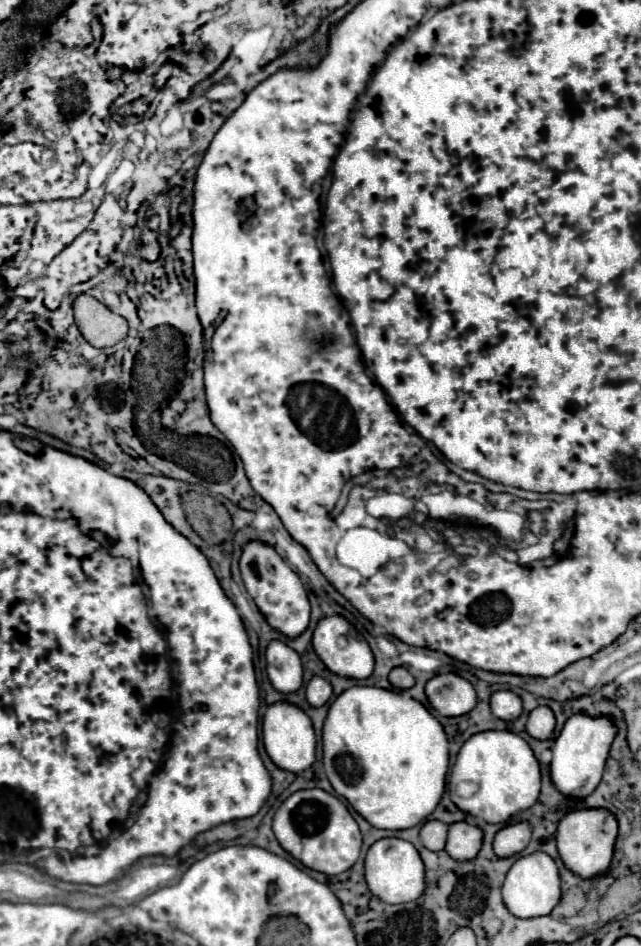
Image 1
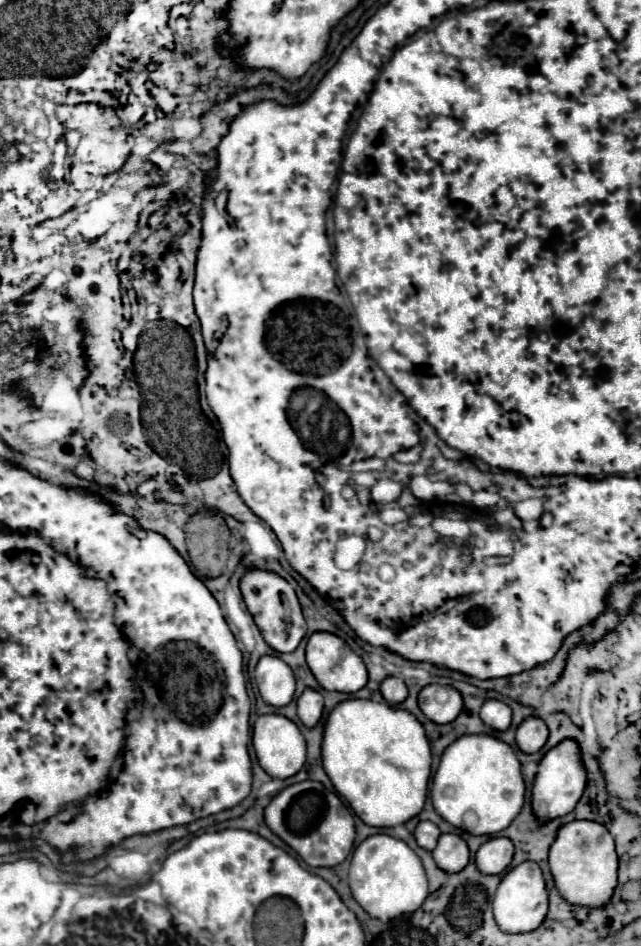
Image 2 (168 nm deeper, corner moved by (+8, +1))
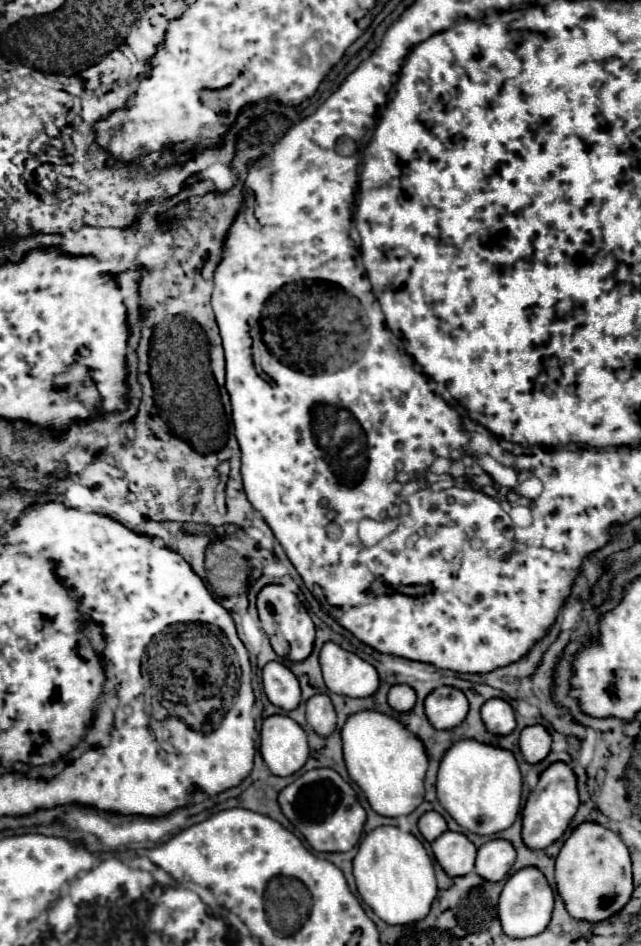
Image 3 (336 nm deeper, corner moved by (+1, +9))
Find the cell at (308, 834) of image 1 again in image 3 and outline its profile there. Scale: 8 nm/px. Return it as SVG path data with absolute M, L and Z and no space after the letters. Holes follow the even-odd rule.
M334 769L306 771L280 791L278 803L296 831L300 831L310 847L320 853L344 853L360 841L366 811L358 803L354 789Z

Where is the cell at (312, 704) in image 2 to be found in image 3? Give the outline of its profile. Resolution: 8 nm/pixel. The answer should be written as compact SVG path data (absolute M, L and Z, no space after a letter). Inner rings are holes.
M318 693L308 699L306 703L306 719L308 725L318 733L318 735L330 735L336 727L336 713L332 707L332 701L326 693Z

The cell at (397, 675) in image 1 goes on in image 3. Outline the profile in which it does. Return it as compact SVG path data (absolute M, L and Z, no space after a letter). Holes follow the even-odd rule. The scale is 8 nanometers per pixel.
M398 683L394 687L390 687L390 693L388 693L388 705L396 711L410 711L416 703L416 693L410 685L404 685L404 683Z

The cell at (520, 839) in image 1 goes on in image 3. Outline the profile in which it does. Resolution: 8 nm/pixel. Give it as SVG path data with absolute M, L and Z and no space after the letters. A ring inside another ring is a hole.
M492 839L478 849L476 873L488 881L500 881L512 869L516 859L516 849L506 839Z

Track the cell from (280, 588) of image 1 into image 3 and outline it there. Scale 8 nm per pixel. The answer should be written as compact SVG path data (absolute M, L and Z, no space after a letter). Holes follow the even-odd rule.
M268 583L260 589L260 593L256 595L256 607L258 607L258 615L262 621L262 627L266 631L266 635L270 637L272 649L290 661L302 661L310 655L312 645L314 645L314 623L308 615L308 611L304 609L304 605L300 603L300 599L284 585L280 583Z

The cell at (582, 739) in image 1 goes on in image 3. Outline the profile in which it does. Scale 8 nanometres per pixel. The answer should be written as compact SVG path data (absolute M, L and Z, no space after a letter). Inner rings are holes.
M562 761L552 763L542 775L538 785L532 789L526 807L522 811L522 839L530 849L544 849L554 843L566 831L576 809L580 805L576 773Z

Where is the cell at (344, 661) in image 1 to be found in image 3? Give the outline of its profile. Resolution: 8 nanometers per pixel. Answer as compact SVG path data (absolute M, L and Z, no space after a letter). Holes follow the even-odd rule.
M326 641L320 649L320 667L324 683L332 693L368 697L378 689L376 669L334 641Z

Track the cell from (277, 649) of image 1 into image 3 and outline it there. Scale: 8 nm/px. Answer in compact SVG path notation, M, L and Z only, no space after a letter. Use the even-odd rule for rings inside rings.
M270 661L262 669L262 683L264 693L276 707L282 707L286 711L298 707L300 703L300 683L296 675L282 665L280 661Z

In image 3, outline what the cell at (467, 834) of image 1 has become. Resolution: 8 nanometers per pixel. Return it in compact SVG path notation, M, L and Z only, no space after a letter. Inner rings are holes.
M454 831L442 833L432 843L432 851L434 851L436 861L442 865L442 869L450 877L458 877L458 875L466 875L474 871L476 847L462 833L454 833Z

